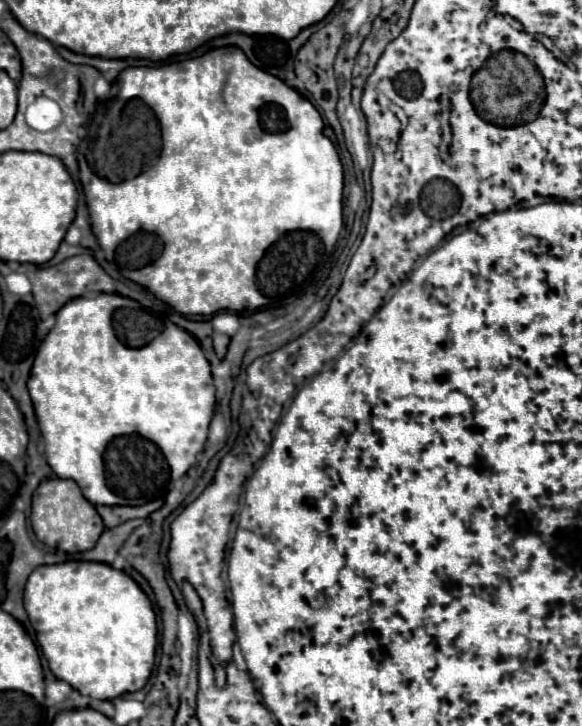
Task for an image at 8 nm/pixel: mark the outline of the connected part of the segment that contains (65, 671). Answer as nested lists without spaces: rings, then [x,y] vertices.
[[[91,561],[41,565],[25,583],[23,603],[29,621],[37,631],[41,651],[49,661],[49,669],[55,677],[69,683],[81,695],[93,699],[115,699],[123,693],[133,693],[145,687],[155,663],[157,621],[151,601],[129,575],[113,569],[107,563]]]

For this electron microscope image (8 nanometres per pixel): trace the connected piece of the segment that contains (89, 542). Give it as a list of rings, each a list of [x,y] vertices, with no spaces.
[[[49,479],[43,481],[37,491],[33,493],[33,507],[31,507],[31,527],[37,539],[53,549],[61,549],[65,553],[79,553],[93,549],[99,535],[105,531],[103,521],[95,507],[85,501],[79,485],[71,479]]]

